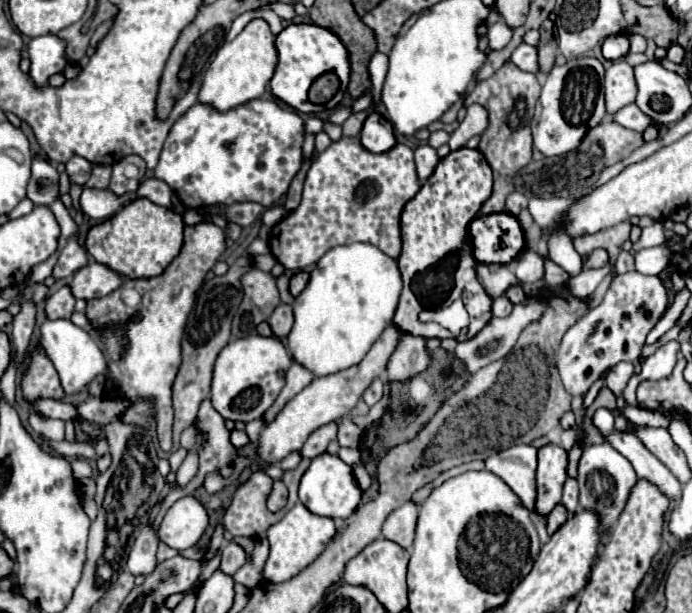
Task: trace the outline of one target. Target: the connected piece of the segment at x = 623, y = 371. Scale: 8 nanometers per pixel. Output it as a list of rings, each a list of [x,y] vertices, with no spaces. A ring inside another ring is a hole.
[[[619,362],[619,364],[613,366],[611,372],[607,374],[605,384],[607,384],[607,388],[609,388],[615,396],[621,396],[631,376],[633,376],[633,364],[631,364],[631,362]]]

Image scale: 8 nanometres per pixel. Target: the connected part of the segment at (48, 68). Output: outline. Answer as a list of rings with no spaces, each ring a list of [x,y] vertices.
[[[37,36],[29,44],[29,60],[31,60],[31,78],[37,86],[47,84],[49,76],[63,72],[65,60],[65,42],[59,36]]]

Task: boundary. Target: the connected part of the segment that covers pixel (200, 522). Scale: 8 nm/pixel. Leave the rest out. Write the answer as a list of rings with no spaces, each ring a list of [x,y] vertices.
[[[195,496],[179,498],[167,512],[159,528],[159,540],[175,550],[185,550],[197,544],[207,528],[207,512]]]

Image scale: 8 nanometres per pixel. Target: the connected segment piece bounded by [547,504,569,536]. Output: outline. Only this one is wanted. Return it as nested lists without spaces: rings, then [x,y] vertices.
[[[557,504],[557,506],[551,510],[551,514],[547,516],[547,532],[549,532],[549,536],[553,536],[555,530],[557,530],[561,524],[565,524],[567,516],[569,516],[569,514],[567,514],[567,510],[565,510],[563,504]]]

